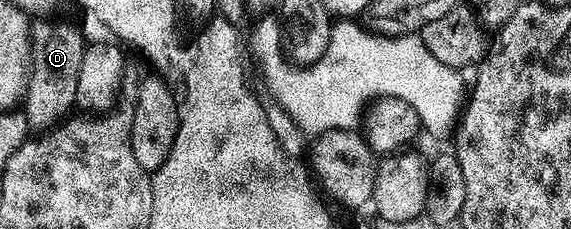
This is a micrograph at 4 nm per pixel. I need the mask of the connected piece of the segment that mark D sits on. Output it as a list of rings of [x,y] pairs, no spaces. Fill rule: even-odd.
[[[39,17],[31,23],[31,79],[27,83],[25,112],[35,129],[50,129],[72,114],[85,46],[82,33],[73,24],[51,18],[55,17]]]

